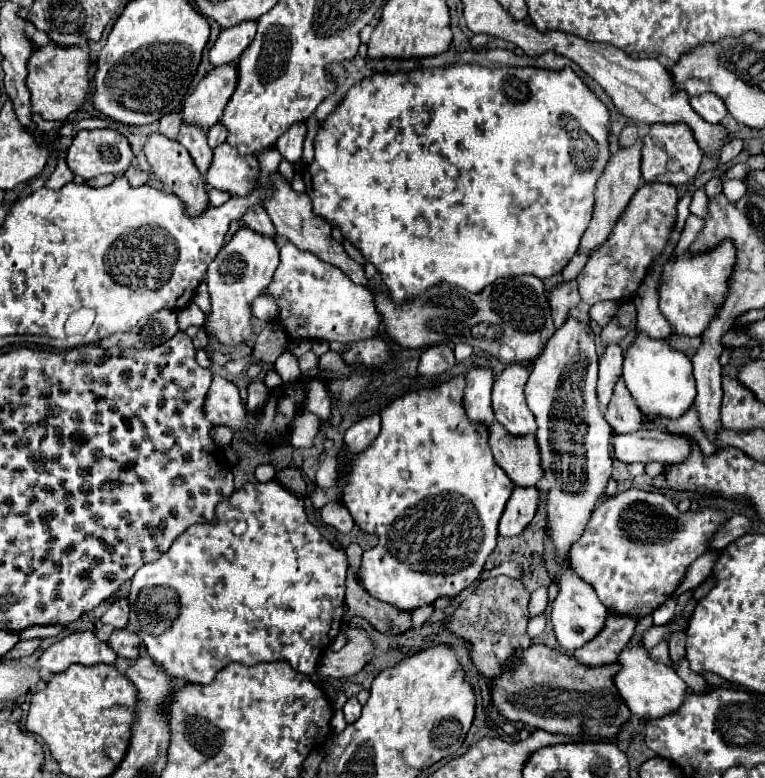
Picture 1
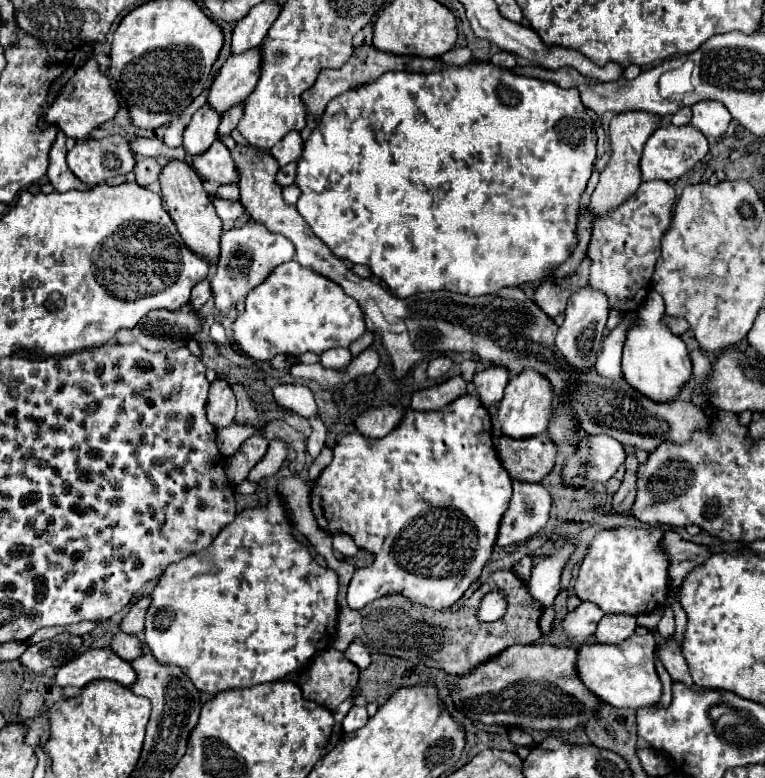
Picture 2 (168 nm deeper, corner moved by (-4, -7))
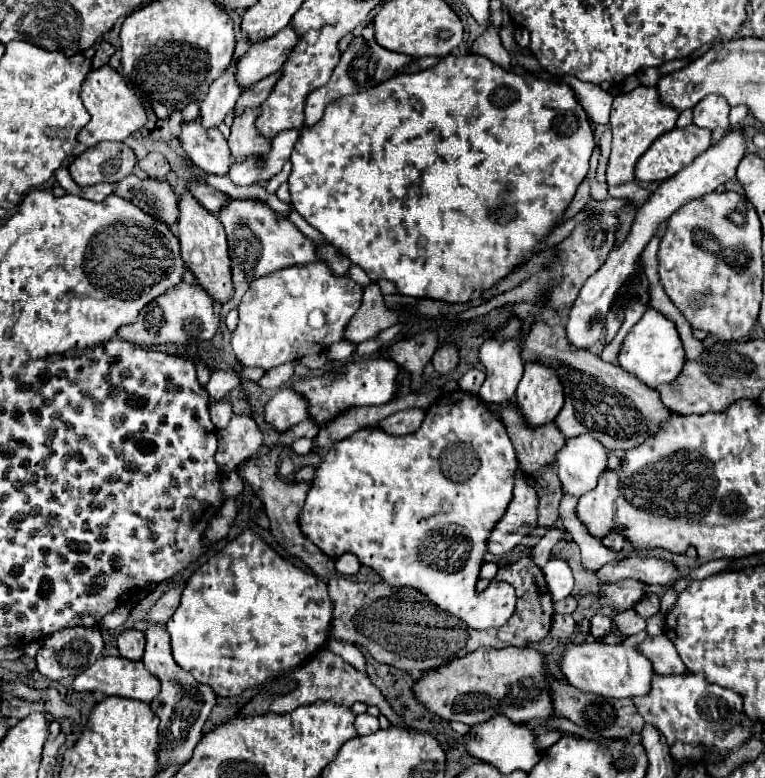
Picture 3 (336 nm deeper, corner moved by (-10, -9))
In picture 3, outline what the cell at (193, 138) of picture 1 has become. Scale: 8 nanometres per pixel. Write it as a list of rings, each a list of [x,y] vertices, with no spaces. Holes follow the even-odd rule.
[[[230,64],[222,72],[222,76],[214,84],[210,84],[208,94],[200,104],[200,116],[204,128],[218,126],[220,122],[224,122],[226,114],[234,112],[236,100],[242,94],[242,86],[238,86],[238,82],[234,80],[234,70],[236,64]]]

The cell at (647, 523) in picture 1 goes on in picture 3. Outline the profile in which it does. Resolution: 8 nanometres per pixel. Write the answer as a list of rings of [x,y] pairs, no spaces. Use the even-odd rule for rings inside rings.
[[[620,580],[600,586],[600,604],[614,606],[618,610],[630,610],[644,596],[644,584],[638,580]]]

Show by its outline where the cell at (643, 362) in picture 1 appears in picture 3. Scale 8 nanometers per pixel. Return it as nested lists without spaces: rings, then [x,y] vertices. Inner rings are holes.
[[[648,308],[640,322],[626,334],[618,352],[618,364],[626,372],[636,374],[636,378],[640,378],[650,388],[656,388],[662,382],[672,382],[684,366],[684,348],[676,326],[660,312]]]

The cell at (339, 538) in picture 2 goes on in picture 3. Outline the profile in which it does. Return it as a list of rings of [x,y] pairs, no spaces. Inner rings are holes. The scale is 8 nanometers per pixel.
[[[344,554],[336,560],[336,570],[342,574],[342,576],[354,576],[360,568],[360,562],[354,554]]]

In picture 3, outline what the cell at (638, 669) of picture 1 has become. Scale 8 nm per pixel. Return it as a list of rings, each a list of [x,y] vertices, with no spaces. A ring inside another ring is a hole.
[[[638,632],[630,638],[624,638],[622,644],[602,644],[602,642],[570,642],[564,648],[564,654],[558,662],[564,678],[578,690],[592,692],[608,698],[634,698],[650,690],[652,664],[646,656],[638,652],[638,644],[646,638],[646,632]]]

